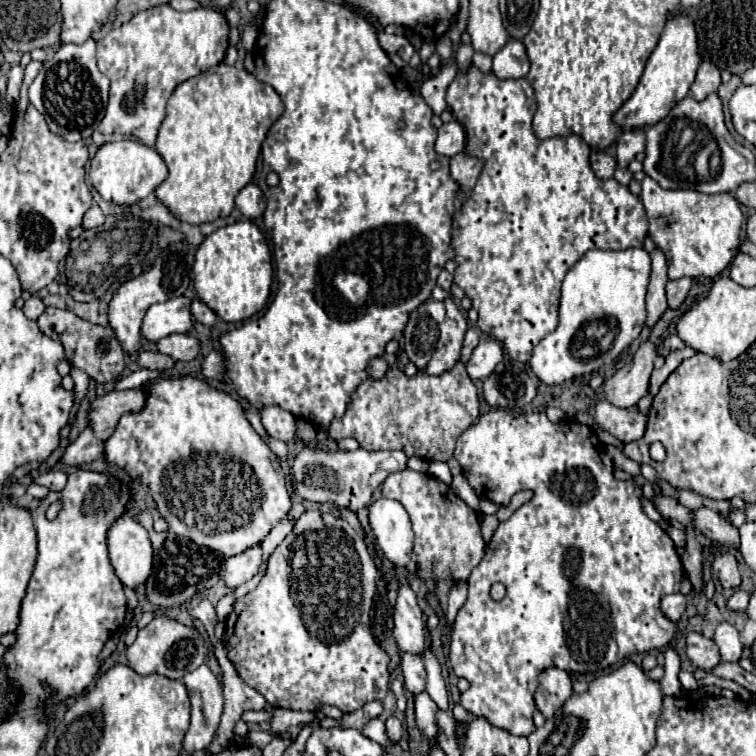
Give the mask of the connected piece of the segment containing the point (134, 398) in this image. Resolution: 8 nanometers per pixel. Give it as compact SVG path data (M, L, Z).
M146 388L112 390L106 396L96 398L90 408L90 424L94 434L106 442L108 436L112 436L112 432L118 428L118 420L128 412L140 412L146 404L146 398Z

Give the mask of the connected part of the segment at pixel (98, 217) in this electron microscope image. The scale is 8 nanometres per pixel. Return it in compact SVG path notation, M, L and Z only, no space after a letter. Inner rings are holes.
M92 204L92 208L90 208L90 210L84 214L82 228L84 228L84 230L98 228L98 226L102 226L102 224L104 224L104 220L106 220L106 216L102 214L102 210L100 210L96 204Z

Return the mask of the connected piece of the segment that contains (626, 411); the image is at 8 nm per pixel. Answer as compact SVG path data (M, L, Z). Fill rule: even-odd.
M606 400L596 404L594 422L622 442L640 440L646 430L646 414L642 414L638 408L616 408Z

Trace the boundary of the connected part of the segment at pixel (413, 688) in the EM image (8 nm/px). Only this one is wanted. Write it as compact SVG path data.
M401 653L402 674L404 674L404 686L410 694L420 694L426 690L426 670L422 664L422 656Z

